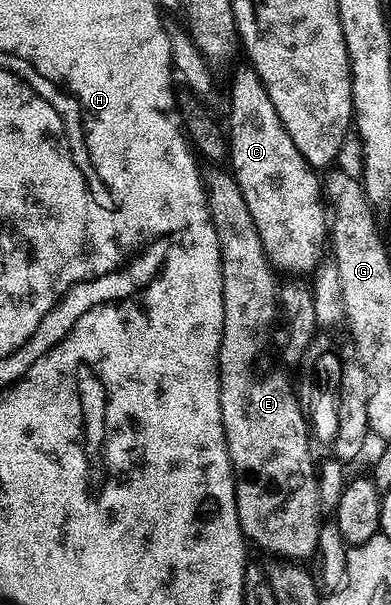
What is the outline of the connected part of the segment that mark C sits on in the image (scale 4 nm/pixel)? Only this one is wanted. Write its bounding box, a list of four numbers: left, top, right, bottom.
[226,68,330,276]

